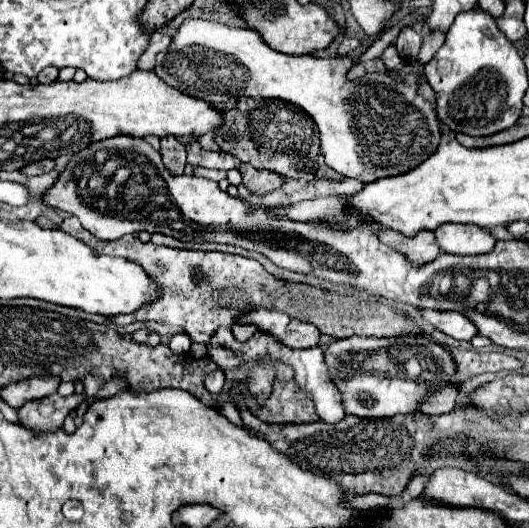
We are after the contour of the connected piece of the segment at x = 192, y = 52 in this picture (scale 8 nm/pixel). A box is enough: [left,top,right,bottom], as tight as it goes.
[155,19,441,183]

